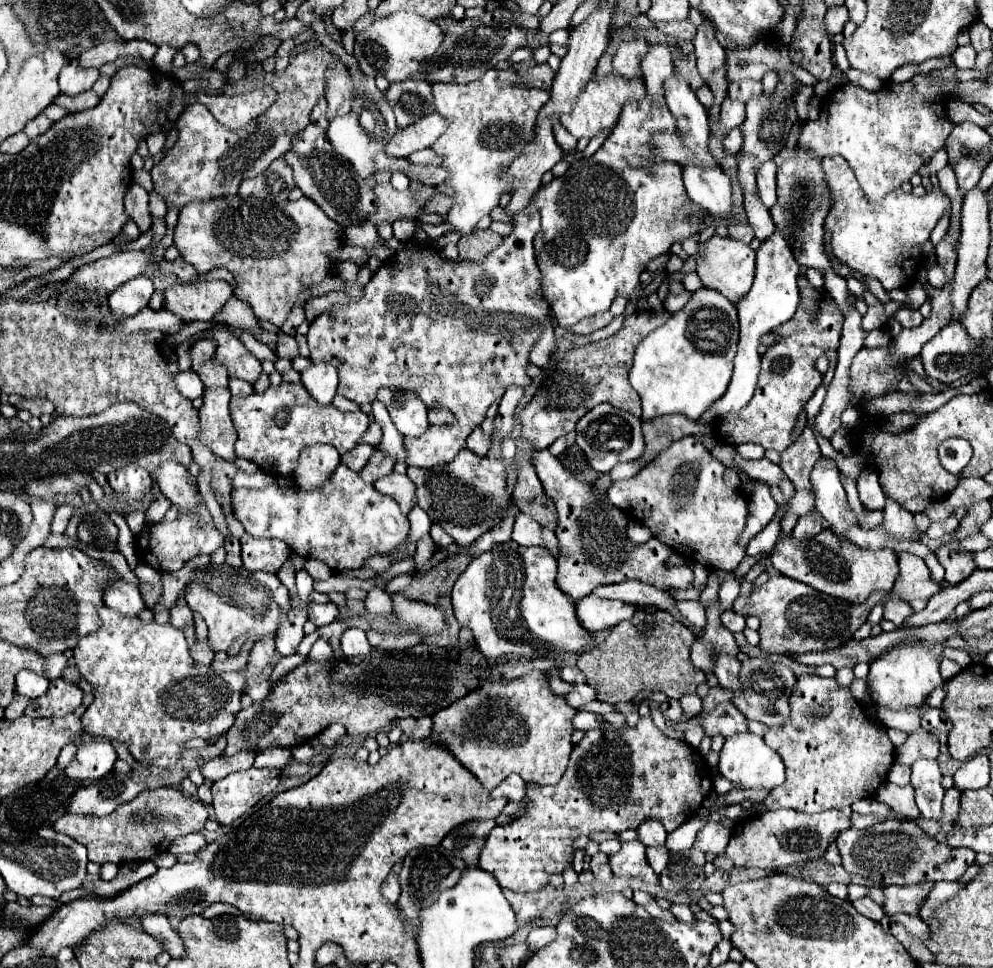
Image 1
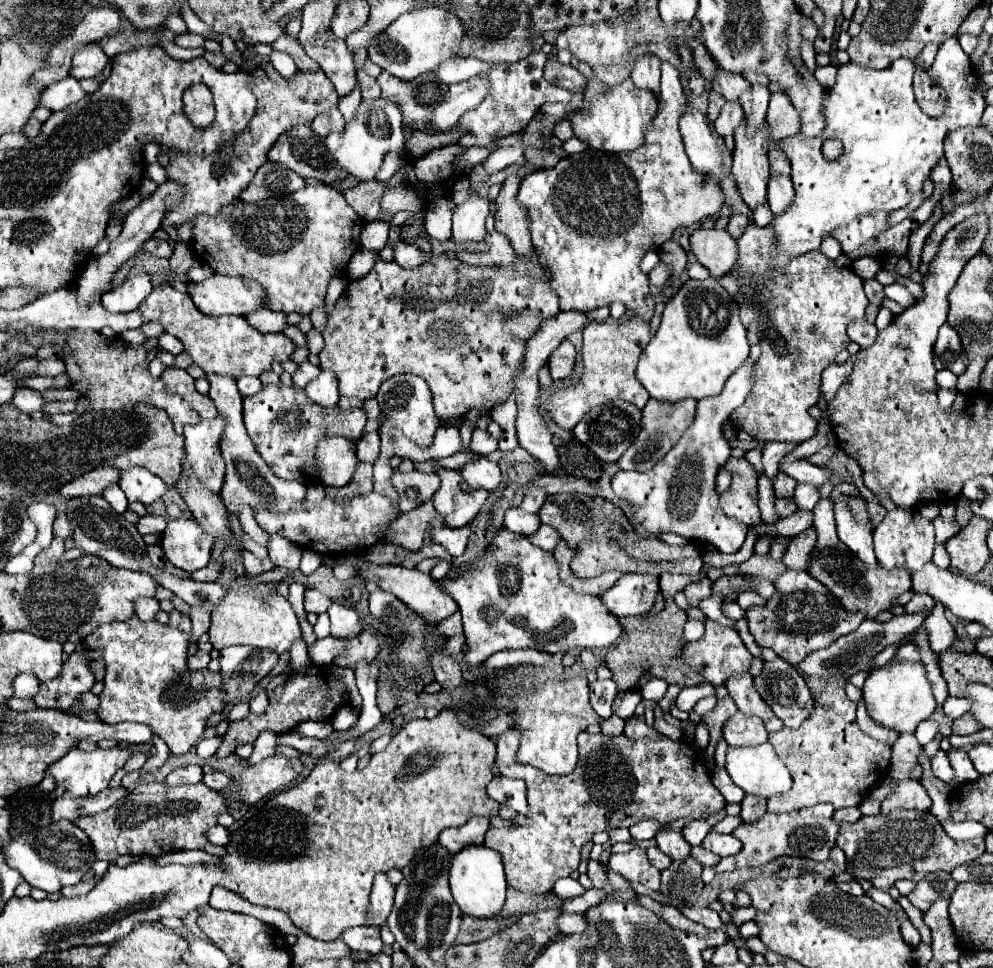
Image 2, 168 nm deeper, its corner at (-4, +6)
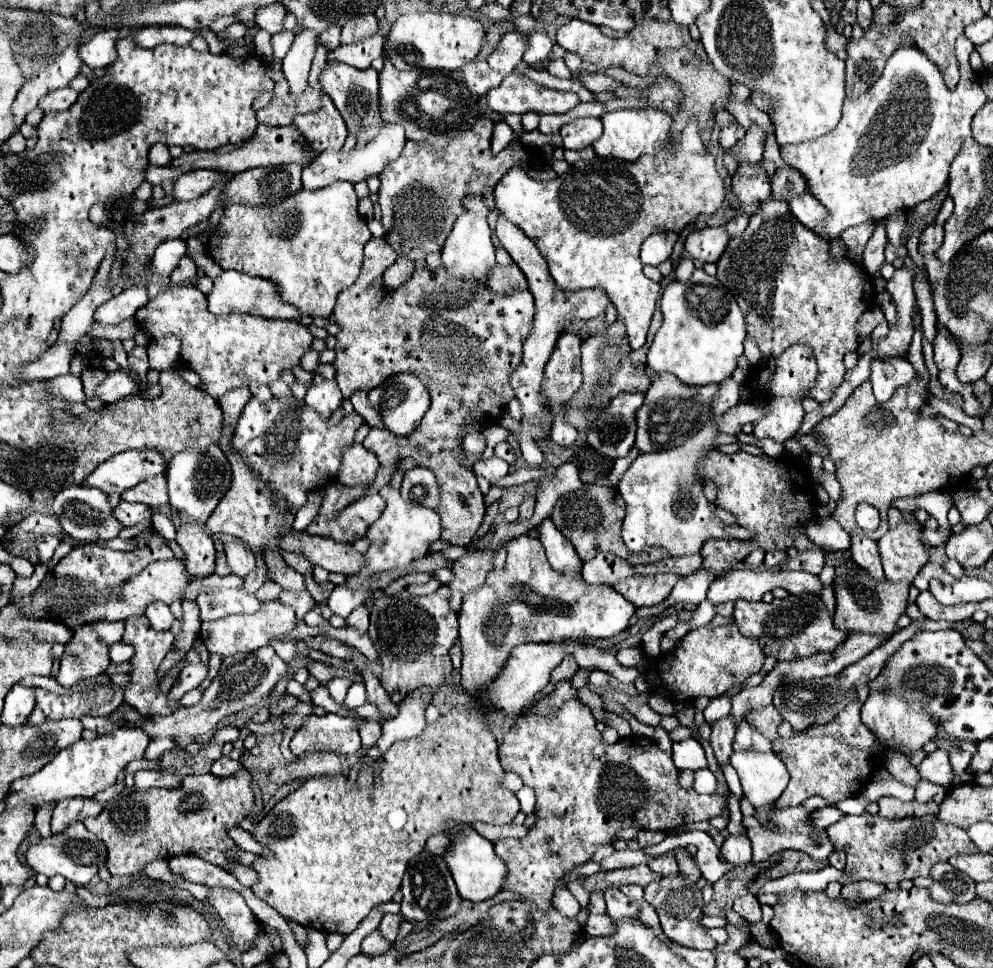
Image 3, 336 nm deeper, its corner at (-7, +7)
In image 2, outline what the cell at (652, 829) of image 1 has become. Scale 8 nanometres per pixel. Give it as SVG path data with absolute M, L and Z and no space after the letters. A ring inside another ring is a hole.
M660 831L656 835L656 841L658 841L658 847L668 855L672 857L672 861L684 861L688 855L690 855L690 845L686 843L686 839L682 837L680 831Z

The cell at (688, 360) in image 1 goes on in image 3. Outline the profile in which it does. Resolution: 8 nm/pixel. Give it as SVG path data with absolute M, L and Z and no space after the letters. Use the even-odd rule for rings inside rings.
M697 268L693 276L681 284L671 282L661 296L663 324L655 334L655 340L647 354L647 368L655 374L675 374L687 386L721 384L737 368L737 360L743 354L745 318L723 284L707 276L703 268Z

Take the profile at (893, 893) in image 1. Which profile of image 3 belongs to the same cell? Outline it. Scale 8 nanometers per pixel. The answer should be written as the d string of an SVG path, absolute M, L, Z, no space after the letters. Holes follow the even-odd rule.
M939 862L931 868L933 886L929 894L941 904L969 904L975 898L975 882L963 872L951 868L949 862Z

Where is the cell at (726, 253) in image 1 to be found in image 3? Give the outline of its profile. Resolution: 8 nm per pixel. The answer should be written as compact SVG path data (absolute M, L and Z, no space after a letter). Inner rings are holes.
M723 226L693 230L685 238L685 250L691 258L699 262L713 262L717 264L729 244L729 236Z

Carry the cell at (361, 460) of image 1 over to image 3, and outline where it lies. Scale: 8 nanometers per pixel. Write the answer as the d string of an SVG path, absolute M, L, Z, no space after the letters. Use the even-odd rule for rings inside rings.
M373 238L365 246L365 258L361 266L361 274L351 288L339 292L333 322L339 324L337 332L337 346L335 346L335 380L343 392L343 398L353 396L357 390L369 392L385 378L411 372L423 378L431 394L431 408L423 416L423 422L415 434L409 438L397 438L387 429L371 428L363 446L373 452L379 464L389 466L397 464L403 458L411 456L419 466L431 469L441 488L441 500L437 506L437 514L441 518L441 540L467 546L475 536L479 524L485 516L483 496L477 486L477 478L472 469L461 466L455 456L451 454L453 448L461 446L461 440L467 432L481 432L483 428L497 424L509 400L513 400L513 390L509 386L509 378L513 370L521 364L521 342L529 336L533 326L533 296L527 290L511 290L511 292L493 292L485 282L475 284L475 280L459 280L445 272L443 266L437 268L421 268L415 270L413 276L395 290L375 288L373 282L383 276L387 268L395 264L397 252L383 240Z

